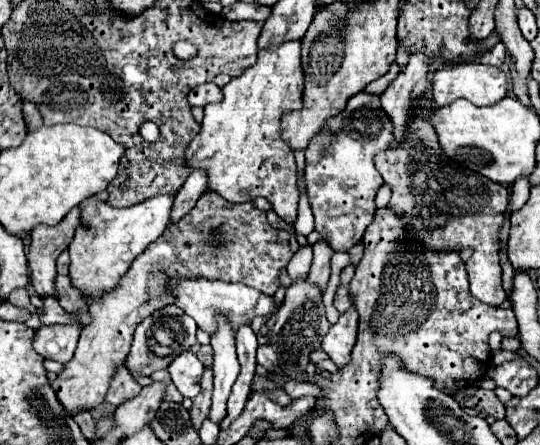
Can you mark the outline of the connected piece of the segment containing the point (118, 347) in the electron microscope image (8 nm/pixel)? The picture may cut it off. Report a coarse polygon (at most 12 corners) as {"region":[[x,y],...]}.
{"region":[[206,192],[90,302],[50,382],[74,416],[104,402],[136,326],[170,280],[274,296],[290,234],[252,202]]}

